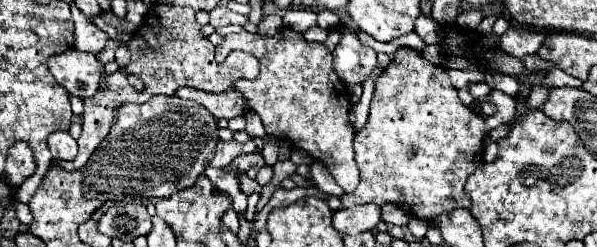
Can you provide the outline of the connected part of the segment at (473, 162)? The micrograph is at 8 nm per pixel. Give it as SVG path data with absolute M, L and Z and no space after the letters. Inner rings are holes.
M399 47L395 53L395 61L391 61L379 79L375 81L375 97L371 101L367 125L355 135L355 161L361 171L359 187L353 193L345 193L341 197L343 207L355 207L365 203L393 203L403 209L407 215L417 217L421 221L433 221L439 215L445 215L453 209L471 209L471 201L465 193L467 177L483 165L483 149L485 137L491 129L499 127L516 118L517 100L502 91L492 89L489 101L496 106L496 113L489 117L477 113L473 107L463 105L457 89L451 85L449 73L445 67L433 65L427 61L417 49Z

